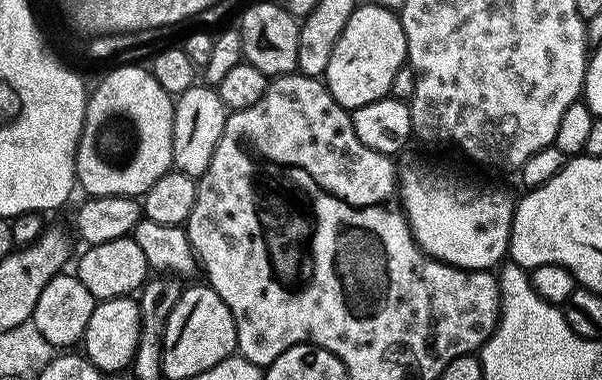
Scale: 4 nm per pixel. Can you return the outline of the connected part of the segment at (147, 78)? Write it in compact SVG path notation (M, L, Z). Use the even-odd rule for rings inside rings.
M118 65L98 83L98 88L89 92L86 100L86 116L76 149L74 173L76 183L90 197L99 195L128 195L141 197L166 171L174 167L172 153L172 129L174 128L174 99L156 81L145 66Z

